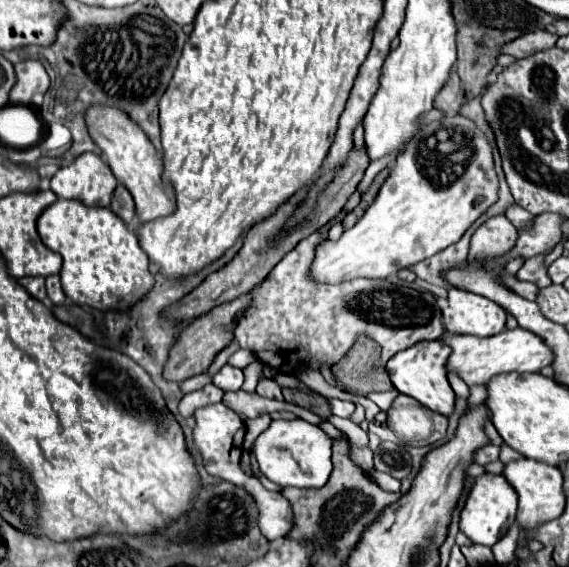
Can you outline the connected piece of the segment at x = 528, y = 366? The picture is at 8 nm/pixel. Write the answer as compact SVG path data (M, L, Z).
M517 327L513 331L505 329L505 331L501 331L493 337L485 337L485 339L473 337L473 335L453 335L453 337L445 335L445 337L441 337L441 341L451 347L447 371L457 373L469 387L483 385L497 373L509 373L509 371L537 373L545 365L549 365L549 361L553 359L553 353L549 353L549 347L543 341L539 341L537 335L533 335L521 327Z

